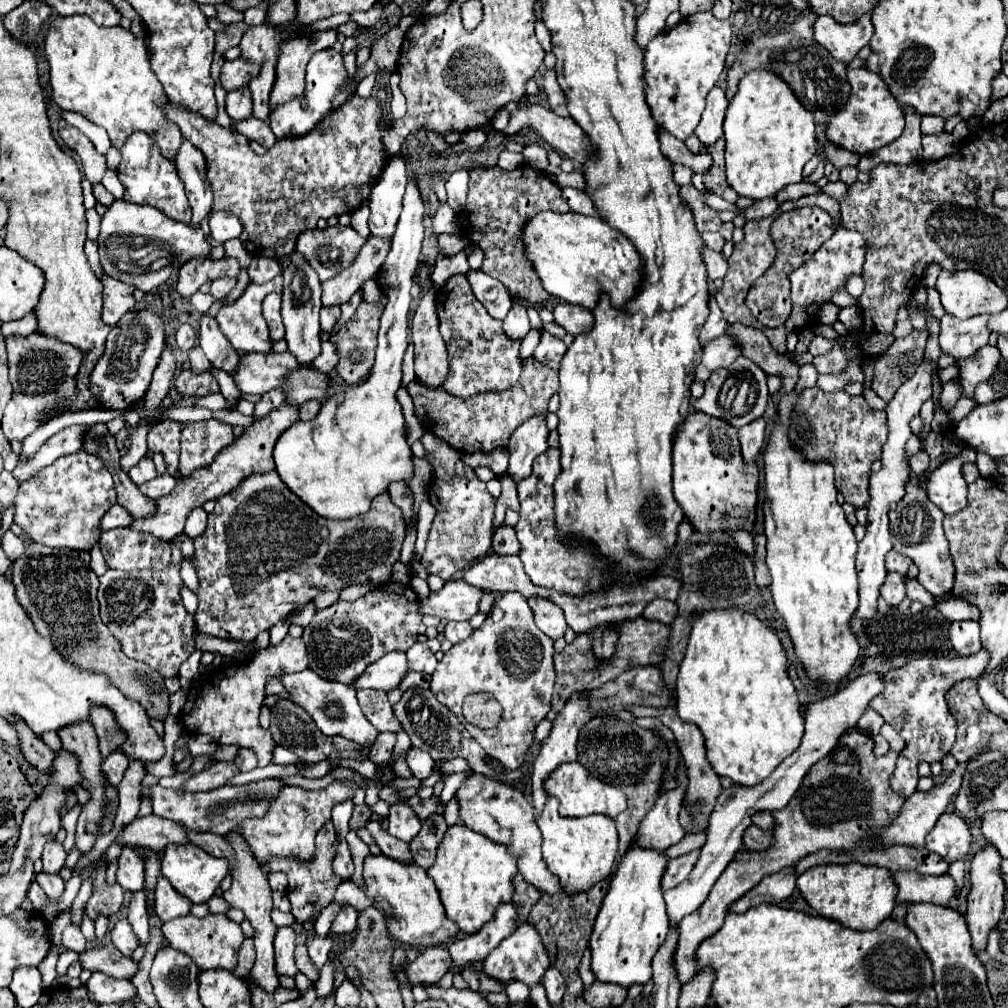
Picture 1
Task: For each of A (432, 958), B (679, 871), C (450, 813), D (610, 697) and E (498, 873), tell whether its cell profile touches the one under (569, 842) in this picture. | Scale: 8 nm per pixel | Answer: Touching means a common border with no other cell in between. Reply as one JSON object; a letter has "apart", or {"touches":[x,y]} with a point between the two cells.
{"A":"apart","B":"apart","C":"apart","D":{"touches":[544,804]},"E":"apart"}

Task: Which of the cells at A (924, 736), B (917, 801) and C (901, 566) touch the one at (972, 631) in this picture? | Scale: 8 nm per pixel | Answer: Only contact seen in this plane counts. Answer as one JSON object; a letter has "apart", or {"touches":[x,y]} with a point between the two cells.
{"A":{"touches":[973,653]},"B":"apart","C":"apart"}

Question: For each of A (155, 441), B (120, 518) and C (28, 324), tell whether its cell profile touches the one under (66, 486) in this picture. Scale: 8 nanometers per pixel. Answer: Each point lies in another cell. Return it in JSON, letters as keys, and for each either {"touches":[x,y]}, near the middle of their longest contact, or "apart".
{"A":"apart","B":{"touches":[104,514]},"C":"apart"}

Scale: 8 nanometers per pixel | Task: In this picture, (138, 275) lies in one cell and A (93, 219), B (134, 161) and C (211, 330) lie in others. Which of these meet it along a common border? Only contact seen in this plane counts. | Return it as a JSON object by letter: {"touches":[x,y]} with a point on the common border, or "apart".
{"A":{"touches":[99,228]},"B":{"touches":[158,209]},"C":"apart"}

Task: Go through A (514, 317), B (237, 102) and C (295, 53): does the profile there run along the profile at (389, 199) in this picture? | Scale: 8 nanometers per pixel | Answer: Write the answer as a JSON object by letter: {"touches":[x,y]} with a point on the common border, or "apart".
{"A":"apart","B":"apart","C":"apart"}

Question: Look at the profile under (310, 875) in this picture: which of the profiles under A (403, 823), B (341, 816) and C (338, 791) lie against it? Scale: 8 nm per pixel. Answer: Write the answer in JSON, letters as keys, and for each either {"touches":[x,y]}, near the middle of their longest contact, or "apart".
{"A":"apart","B":{"touches":[334,829]},"C":{"touches":[295,856]}}

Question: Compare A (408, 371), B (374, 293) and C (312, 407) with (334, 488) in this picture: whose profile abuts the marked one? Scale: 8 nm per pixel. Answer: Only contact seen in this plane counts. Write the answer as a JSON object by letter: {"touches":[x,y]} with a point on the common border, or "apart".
{"A":{"touches":[401,364]},"B":{"touches":[381,289]},"C":{"touches":[314,416]}}

